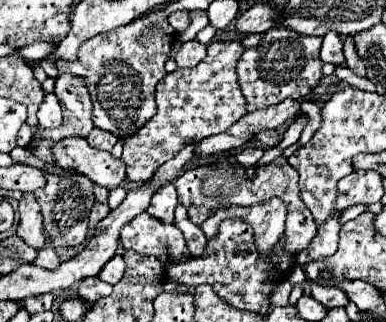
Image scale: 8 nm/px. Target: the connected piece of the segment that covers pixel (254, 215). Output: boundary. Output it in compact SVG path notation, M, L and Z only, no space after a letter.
M271 200L269 204L259 204L255 208L223 208L219 212L213 212L203 224L203 232L207 238L217 236L219 224L227 218L237 218L247 222L253 228L255 246L259 252L259 258L265 262L271 262L271 252L279 244L279 238L283 236L285 228L285 216L287 208L279 200Z

